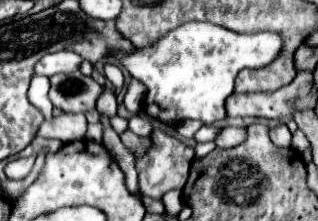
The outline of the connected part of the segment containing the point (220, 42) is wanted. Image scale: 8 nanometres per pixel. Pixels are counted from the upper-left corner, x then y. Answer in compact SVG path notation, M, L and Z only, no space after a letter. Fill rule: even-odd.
M186 22L148 48L138 48L132 56L120 56L132 78L146 86L144 114L166 126L182 120L214 124L226 118L224 102L232 94L234 78L244 68L262 68L278 58L283 40L277 33L236 34L210 22Z

